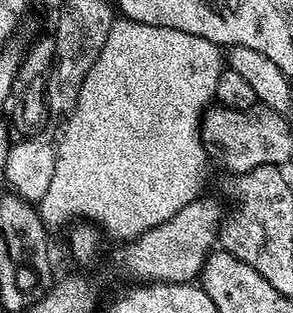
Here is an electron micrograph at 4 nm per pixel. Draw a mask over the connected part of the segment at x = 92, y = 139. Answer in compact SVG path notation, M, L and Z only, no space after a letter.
M117 18L110 29L110 37L106 37L106 45L102 45L102 53L98 53L98 61L94 61L90 73L86 73L86 81L82 81L78 105L64 127L64 134L60 136L60 145L56 149L54 161L54 177L50 180L50 189L46 189L46 197L42 197L38 204L41 220L47 230L55 233L77 221L87 221L101 232L109 231L114 238L120 239L119 241L127 241L154 229L154 225L170 221L174 213L178 213L178 209L186 209L190 201L201 198L203 191L200 190L204 187L204 170L208 167L208 155L204 152L203 141L200 140L200 122L203 119L205 122L206 112L213 106L218 89L218 77L222 77L225 69L225 56L215 43L202 37L194 37L190 33L182 33L182 29L166 29L162 25L146 25L142 21Z

